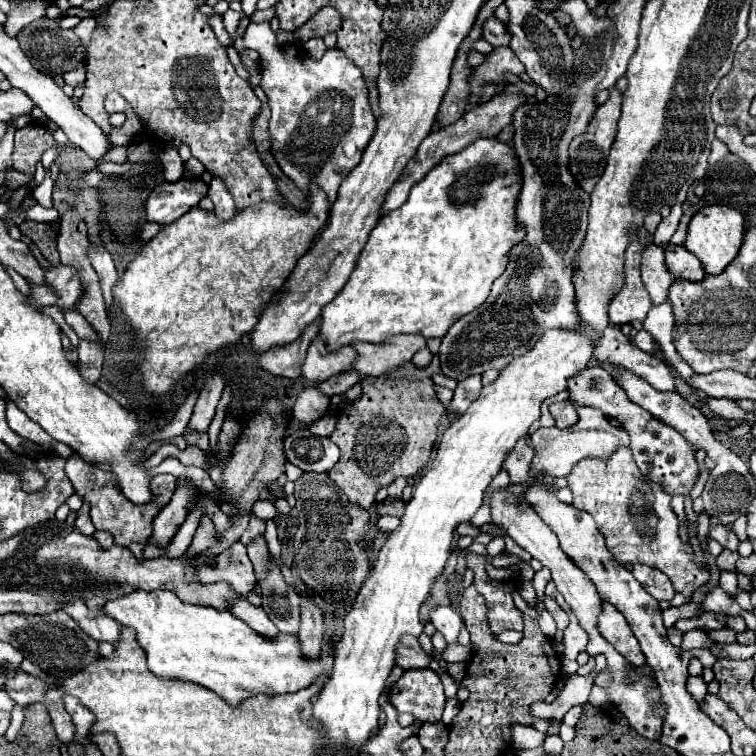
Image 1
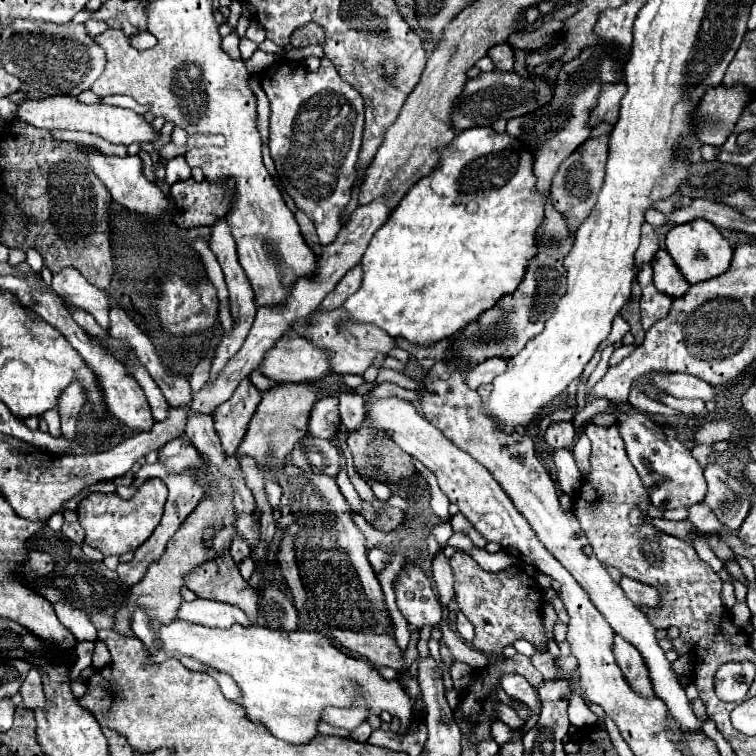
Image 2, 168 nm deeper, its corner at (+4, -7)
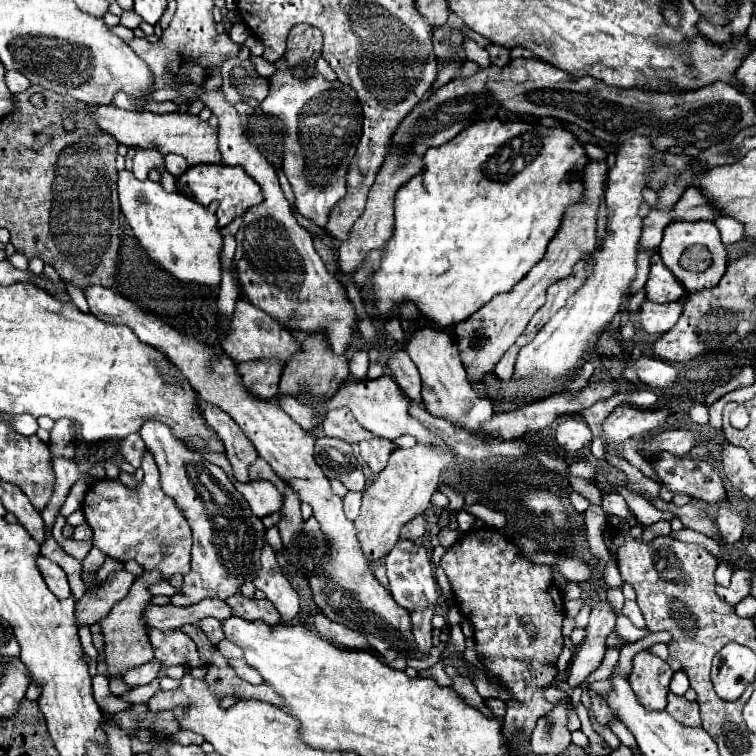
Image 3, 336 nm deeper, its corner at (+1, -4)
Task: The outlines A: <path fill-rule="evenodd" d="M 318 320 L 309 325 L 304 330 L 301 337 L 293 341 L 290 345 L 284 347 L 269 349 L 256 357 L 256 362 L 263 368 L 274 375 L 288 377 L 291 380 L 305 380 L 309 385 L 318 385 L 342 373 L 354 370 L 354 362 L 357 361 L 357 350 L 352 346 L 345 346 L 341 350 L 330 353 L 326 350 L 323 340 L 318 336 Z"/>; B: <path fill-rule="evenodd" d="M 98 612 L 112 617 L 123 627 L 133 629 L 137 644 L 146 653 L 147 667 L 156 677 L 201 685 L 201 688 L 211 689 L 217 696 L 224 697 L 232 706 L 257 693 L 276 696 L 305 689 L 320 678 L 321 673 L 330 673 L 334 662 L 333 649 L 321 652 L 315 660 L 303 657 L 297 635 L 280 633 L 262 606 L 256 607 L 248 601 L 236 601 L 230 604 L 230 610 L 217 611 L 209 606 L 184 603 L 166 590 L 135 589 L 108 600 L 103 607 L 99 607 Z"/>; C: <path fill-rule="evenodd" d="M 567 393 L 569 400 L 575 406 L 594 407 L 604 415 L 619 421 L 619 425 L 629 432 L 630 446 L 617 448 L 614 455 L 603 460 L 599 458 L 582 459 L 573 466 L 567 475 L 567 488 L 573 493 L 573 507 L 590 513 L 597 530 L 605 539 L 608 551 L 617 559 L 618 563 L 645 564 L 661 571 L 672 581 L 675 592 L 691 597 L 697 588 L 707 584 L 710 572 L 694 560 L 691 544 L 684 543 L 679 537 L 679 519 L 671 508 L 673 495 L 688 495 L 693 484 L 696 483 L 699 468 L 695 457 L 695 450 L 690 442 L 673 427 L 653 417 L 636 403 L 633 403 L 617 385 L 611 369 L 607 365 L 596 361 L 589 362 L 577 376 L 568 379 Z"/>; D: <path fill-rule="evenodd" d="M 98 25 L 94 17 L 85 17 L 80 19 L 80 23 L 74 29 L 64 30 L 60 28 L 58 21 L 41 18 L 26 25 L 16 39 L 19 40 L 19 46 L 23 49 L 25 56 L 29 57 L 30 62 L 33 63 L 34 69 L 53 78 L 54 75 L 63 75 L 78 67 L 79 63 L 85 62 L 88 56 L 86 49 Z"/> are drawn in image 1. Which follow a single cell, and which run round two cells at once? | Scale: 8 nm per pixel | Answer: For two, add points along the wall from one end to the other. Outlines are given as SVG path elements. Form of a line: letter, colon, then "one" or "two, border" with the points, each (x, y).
A: two, border (317, 335), (310, 342), (300, 369), (304, 379)
B: two, border (229, 612), (269, 639), (280, 633)
C: two, border (629, 447), (632, 458), (640, 472), (671, 496)
D: two, border (71, 30), (76, 34), (83, 48), (83, 56), (85, 58)

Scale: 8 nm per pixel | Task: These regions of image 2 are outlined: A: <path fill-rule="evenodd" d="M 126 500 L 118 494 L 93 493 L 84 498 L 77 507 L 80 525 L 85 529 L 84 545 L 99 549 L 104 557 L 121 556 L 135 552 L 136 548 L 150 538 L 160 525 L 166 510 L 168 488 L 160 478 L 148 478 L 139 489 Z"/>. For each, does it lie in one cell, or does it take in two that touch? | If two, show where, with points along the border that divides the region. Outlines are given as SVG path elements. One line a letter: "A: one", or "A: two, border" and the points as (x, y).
A: one

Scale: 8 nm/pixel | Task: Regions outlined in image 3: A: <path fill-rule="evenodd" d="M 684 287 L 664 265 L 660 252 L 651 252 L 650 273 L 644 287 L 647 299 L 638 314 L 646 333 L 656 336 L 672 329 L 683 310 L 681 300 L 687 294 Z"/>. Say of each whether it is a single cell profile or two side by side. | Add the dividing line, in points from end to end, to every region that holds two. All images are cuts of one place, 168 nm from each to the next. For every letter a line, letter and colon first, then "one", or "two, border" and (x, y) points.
A: two, border (647, 299), (650, 298), (656, 302), (680, 301)

